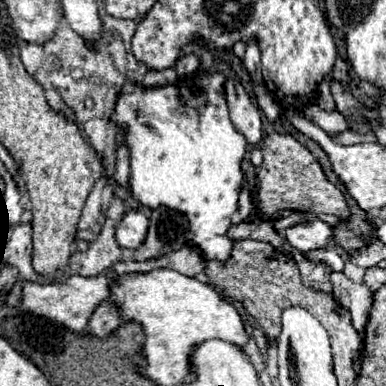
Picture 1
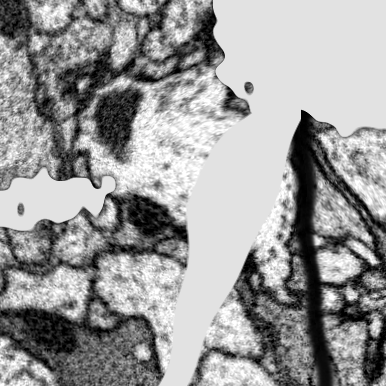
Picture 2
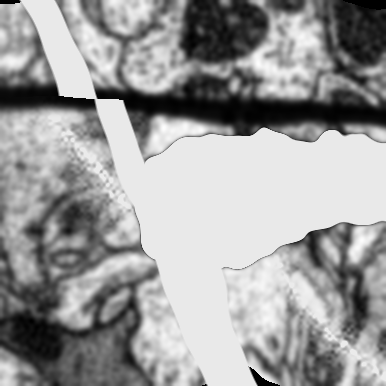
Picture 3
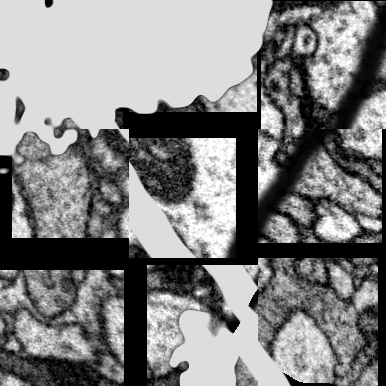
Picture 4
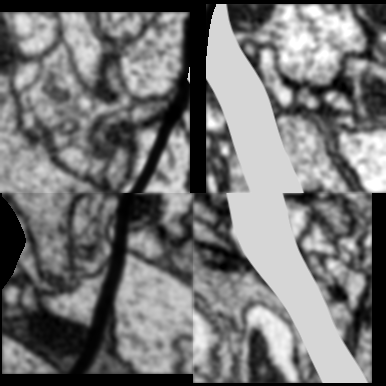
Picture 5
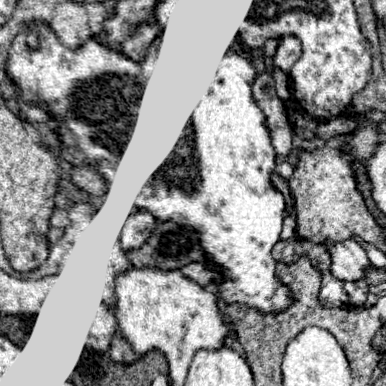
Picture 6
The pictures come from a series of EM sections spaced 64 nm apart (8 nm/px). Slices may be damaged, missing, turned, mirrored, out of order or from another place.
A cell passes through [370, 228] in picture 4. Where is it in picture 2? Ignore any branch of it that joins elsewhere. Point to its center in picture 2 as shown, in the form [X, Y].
[373, 260]

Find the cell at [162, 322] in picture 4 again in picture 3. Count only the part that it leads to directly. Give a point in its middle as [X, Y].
[239, 297]

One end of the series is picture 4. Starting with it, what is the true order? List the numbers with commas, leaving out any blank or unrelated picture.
4, 6, 2, 1, 5, 3

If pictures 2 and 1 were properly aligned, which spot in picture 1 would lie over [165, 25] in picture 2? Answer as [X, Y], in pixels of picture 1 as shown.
[154, 26]

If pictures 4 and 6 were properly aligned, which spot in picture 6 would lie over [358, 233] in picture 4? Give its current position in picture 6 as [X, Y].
[374, 276]

